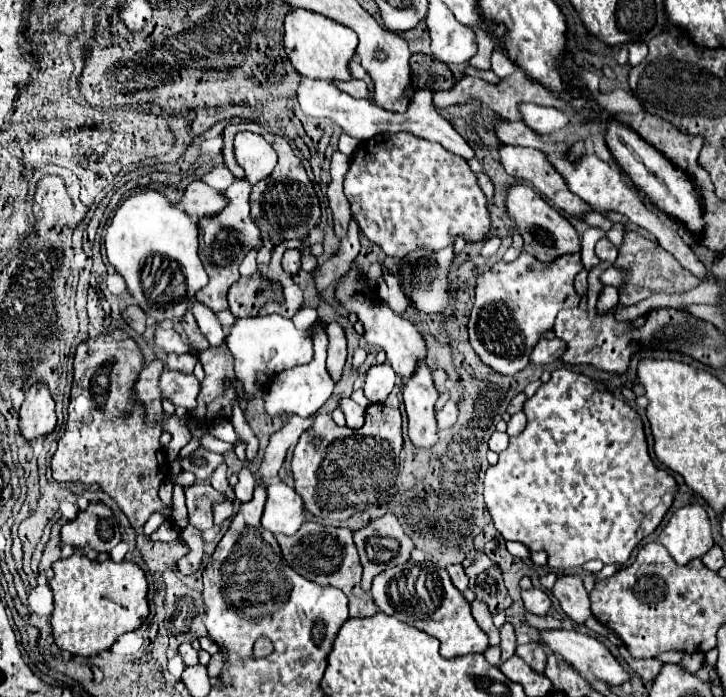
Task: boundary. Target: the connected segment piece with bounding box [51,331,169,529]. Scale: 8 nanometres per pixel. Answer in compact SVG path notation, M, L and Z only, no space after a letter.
M123 331L87 339L77 347L67 429L51 459L55 481L97 483L117 501L133 529L141 529L153 511L163 509L157 489L169 473L159 443L163 429L147 427L143 407L131 401L137 365L143 369L141 357L135 341Z

